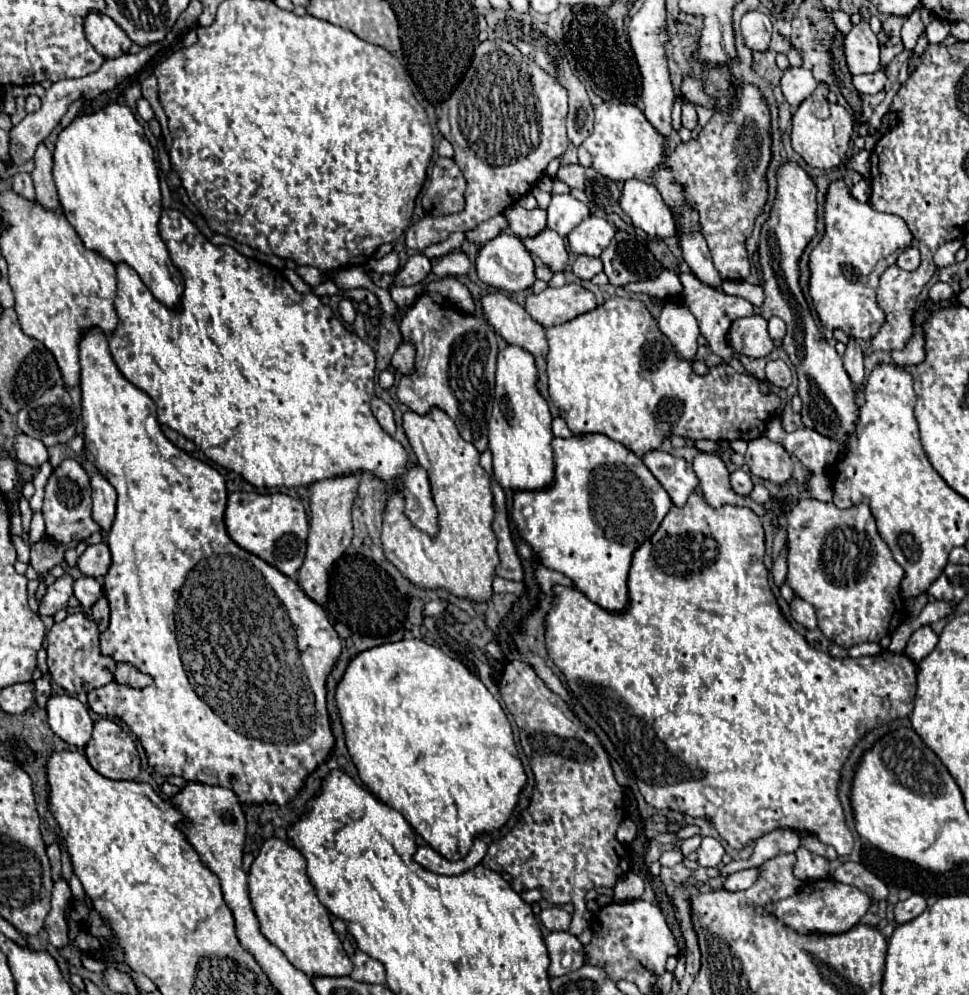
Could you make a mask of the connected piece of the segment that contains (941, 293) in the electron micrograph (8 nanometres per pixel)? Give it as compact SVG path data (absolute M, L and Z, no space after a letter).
M936 282L930 290L928 290L928 300L932 304L940 304L942 300L948 300L952 296L952 288L948 284L942 284L942 282Z

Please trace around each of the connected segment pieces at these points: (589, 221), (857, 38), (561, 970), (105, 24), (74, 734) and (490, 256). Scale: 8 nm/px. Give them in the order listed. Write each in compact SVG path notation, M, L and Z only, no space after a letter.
M590 214L568 234L570 236L570 250L574 254L600 256L602 250L614 238L614 232L616 232L616 228L610 222Z
M862 10L862 22L856 24L844 38L844 54L852 74L874 74L880 72L880 48L876 34L868 26L870 12Z
M550 932L546 936L546 946L548 946L548 954L550 954L548 974L552 978L580 970L586 964L584 946L580 944L578 938L574 938L568 932Z
M88 14L84 20L84 30L88 42L100 52L104 58L118 58L126 54L132 46L128 34L108 16L104 14Z
M52 696L48 700L48 724L66 744L84 748L92 734L92 718L86 706L72 696Z
M498 234L490 242L486 242L476 258L476 270L482 282L504 290L504 292L524 292L536 282L536 264L532 254L526 250L526 246L520 242L514 234Z

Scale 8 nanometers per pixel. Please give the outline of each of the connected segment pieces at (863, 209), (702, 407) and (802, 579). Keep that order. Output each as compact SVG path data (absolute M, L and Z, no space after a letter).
M842 180L834 182L826 198L826 234L810 254L810 296L824 328L840 328L850 338L872 340L886 322L886 312L876 302L878 280L912 246L912 240L902 218L876 212L870 204L854 200Z
M614 298L614 300L606 300L604 304L596 306L594 310L582 314L582 316L576 316L574 320L566 322L566 324L560 324L560 326L554 326L554 328L548 328L546 330L546 340L548 340L548 354L546 354L546 374L548 374L548 392L550 392L550 398L554 402L554 406L558 408L558 414L566 420L570 432L574 436L580 436L580 434L604 434L620 444L624 444L628 450L632 450L636 456L642 456L644 452L648 450L654 450L660 446L662 442L662 436L670 436L672 432L682 436L682 438L690 438L690 440L754 440L754 438L760 438L764 436L766 432L766 426L772 418L782 418L782 402L780 402L780 396L776 392L768 392L768 394L762 394L760 388L758 388L758 380L752 378L752 376L746 376L746 374L740 374L736 372L732 366L728 364L722 364L722 366L716 366L716 368L710 368L710 372L706 376L696 376L692 372L692 364L690 362L684 362L684 360L678 360L678 356L674 354L672 350L672 344L668 342L668 338L658 330L658 324L656 320L650 316L648 308L638 302L638 300L628 300L628 298Z
M800 500L792 512L782 512L778 526L786 524L788 528L788 576L786 582L790 588L812 602L818 616L818 628L832 642L852 648L862 642L880 642L884 636L890 636L908 616L904 604L900 582L904 578L904 568L894 560L888 544L876 530L876 518L872 516L866 504L856 504L852 508L838 508L832 502L820 500Z

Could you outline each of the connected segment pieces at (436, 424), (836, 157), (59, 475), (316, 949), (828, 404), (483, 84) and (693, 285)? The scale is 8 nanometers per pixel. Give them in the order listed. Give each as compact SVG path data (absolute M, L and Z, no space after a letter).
M412 410L404 412L404 432L416 454L416 462L428 472L432 496L440 514L440 532L434 542L426 534L420 534L420 530L404 518L404 498L396 492L388 498L384 512L384 554L400 574L418 588L442 588L456 598L488 602L494 596L492 580L500 558L492 532L494 494L490 476L480 466L480 454L472 444L462 440L454 422L442 410L430 410L426 416Z
M818 82L818 88L812 92L812 96L806 98L792 114L792 134L790 134L792 148L796 150L796 154L800 154L808 166L820 170L832 170L840 166L850 148L850 140L854 134L852 114L846 112L840 104L830 104L826 94L828 94L828 84Z
M64 460L48 478L42 512L46 520L46 536L58 542L64 542L64 544L80 542L80 540L86 540L90 534L100 532L100 526L92 518L90 478L76 460Z
M280 838L266 840L250 868L248 888L252 908L260 922L260 932L270 944L284 952L294 968L310 978L350 976L352 962L342 950L340 938L332 930L330 912L320 902L316 888L306 874L306 858L294 844Z
M782 164L778 170L778 196L774 200L770 218L762 226L760 236L760 266L764 272L766 300L760 306L762 316L780 316L786 322L784 352L796 368L798 394L802 398L802 422L816 432L846 444L848 434L856 424L854 386L842 366L838 352L826 342L820 332L810 306L800 288L800 258L804 248L816 236L816 186L810 176L796 164Z
M486 40L476 46L464 80L444 106L448 106L452 136L466 154L466 208L458 214L424 216L414 222L406 230L406 244L418 252L444 242L452 232L466 232L502 214L532 190L548 162L562 156L568 146L568 90L504 40Z
M680 272L680 282L682 282L682 286L684 286L684 290L682 290L684 302L688 304L688 308L692 308L692 314L694 314L694 318L698 320L700 332L702 332L702 336L708 340L710 350L712 350L714 354L722 356L722 358L728 362L730 358L734 358L734 354L732 354L732 350L728 350L726 344L722 344L722 342L724 342L724 334L726 334L726 330L728 330L728 326L732 324L734 318L752 316L752 314L754 314L754 306L752 306L748 300L740 298L740 296L728 296L728 294L720 292L718 288L712 288L712 286L708 286L708 284L700 282L694 274L684 274L684 272Z

